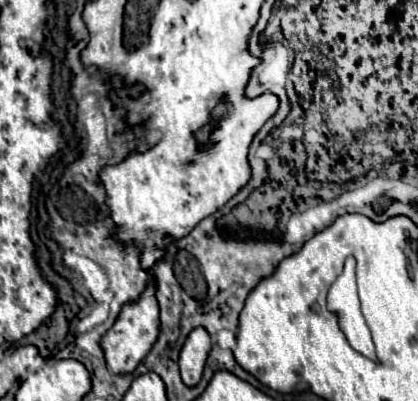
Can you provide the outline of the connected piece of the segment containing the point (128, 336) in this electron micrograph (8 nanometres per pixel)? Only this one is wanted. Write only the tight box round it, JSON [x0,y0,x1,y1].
[100,280,160,374]

